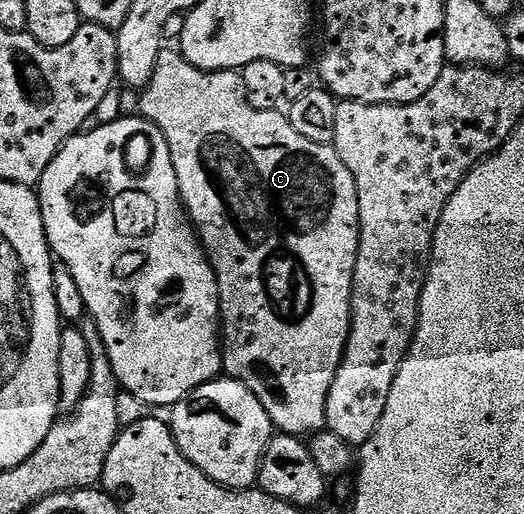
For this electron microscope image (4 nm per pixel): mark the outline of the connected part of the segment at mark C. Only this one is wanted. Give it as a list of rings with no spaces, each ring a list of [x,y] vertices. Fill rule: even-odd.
[[[162,49],[151,80],[144,90],[140,91],[139,98],[141,98],[140,117],[155,124],[167,140],[167,148],[171,148],[171,164],[175,164],[181,204],[185,208],[185,213],[189,215],[190,223],[205,251],[205,257],[212,264],[217,277],[221,301],[219,337],[223,343],[221,365],[224,373],[244,384],[251,392],[255,392],[259,404],[267,408],[267,416],[271,416],[274,427],[280,433],[294,436],[317,434],[326,429],[327,400],[335,376],[346,361],[345,346],[350,345],[349,325],[353,319],[353,273],[359,252],[361,229],[359,228],[359,192],[355,188],[355,180],[347,164],[339,160],[332,145],[307,140],[307,136],[299,136],[299,132],[291,128],[288,113],[254,108],[247,100],[243,80],[238,71],[200,70],[176,49]]]

